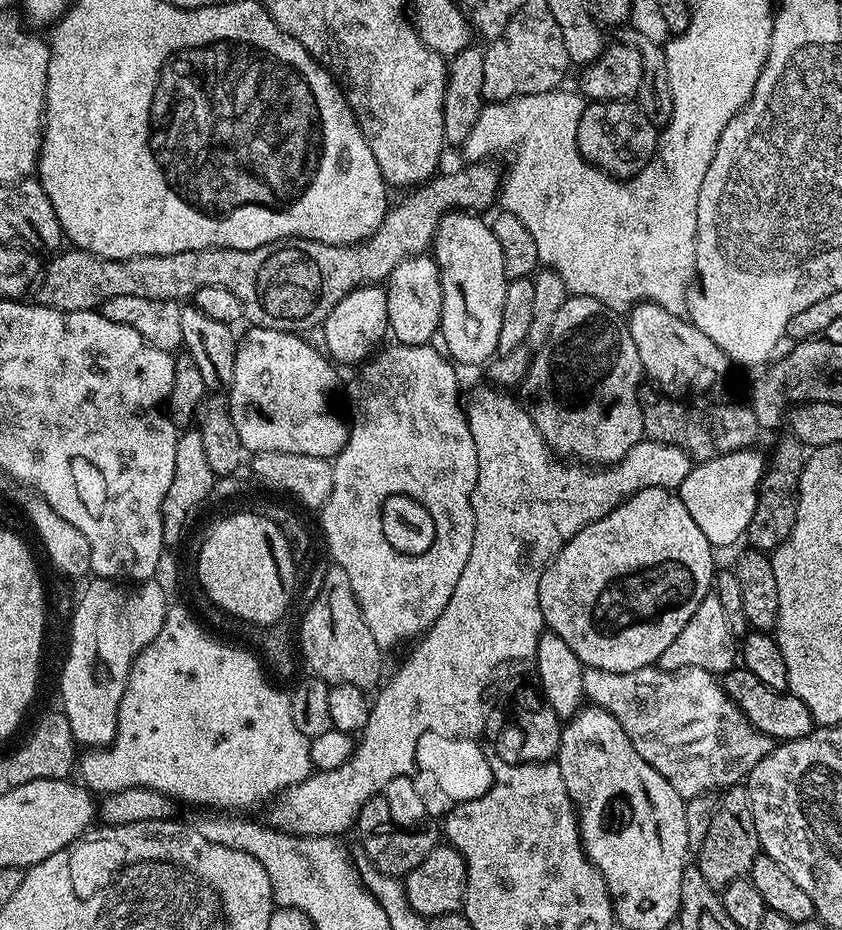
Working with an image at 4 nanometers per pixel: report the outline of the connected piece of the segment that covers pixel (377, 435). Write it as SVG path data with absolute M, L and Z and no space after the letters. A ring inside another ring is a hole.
M397 343L395 347L385 347L379 354L373 355L359 369L361 372L353 378L352 385L348 388L348 404L352 407L348 440L344 444L344 449L331 461L330 498L318 512L320 528L324 531L325 542L328 543L328 552L336 559L333 560L335 567L346 570L346 574L350 578L350 590L354 590L354 598L362 610L362 618L366 622L366 626L370 626L370 634L374 634L374 642L378 642L381 650L388 650L395 644L402 643L403 640L410 639L409 641L411 641L413 638L419 637L428 631L428 627L438 618L438 614L442 614L442 610L446 610L446 602L450 602L450 594L454 594L454 586L458 586L458 578L462 578L462 570L470 558L470 546L474 546L474 526L476 525L472 509L472 491L474 482L478 478L478 450L474 446L474 434L470 434L465 405L456 397L460 392L459 386L456 385L455 370L457 371L457 369L449 357L438 354L438 350L434 350L428 344ZM391 496L409 496L422 502L422 506L426 506L426 510L430 510L430 518L434 518L434 546L430 546L430 550L418 554L402 554L402 550L394 550L394 546L390 546L390 542L386 542L386 534L382 534L382 518L386 498Z

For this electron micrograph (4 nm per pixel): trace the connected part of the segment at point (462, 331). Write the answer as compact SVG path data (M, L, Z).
M467 210L448 212L440 219L434 241L434 259L441 280L438 331L446 338L450 357L457 365L487 365L497 355L498 333L502 330L502 302L506 302L509 279L504 274L498 238L494 238L491 223L484 218Z

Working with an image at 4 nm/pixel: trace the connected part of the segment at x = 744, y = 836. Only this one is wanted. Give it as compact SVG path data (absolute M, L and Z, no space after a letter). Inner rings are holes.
M733 786L723 789L718 800L714 818L710 818L706 842L702 842L698 850L698 867L702 870L702 878L706 878L712 888L723 890L730 882L747 877L754 858L761 855L762 849L758 830L754 826L754 814L750 810L747 787Z

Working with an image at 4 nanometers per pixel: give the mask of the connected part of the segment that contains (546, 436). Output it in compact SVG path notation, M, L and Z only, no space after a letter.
M569 295L554 317L548 340L535 349L528 365L522 391L532 399L530 411L534 426L555 455L587 462L592 466L611 466L625 456L639 440L645 439L639 392L645 379L644 367L630 330L615 311L589 296Z

